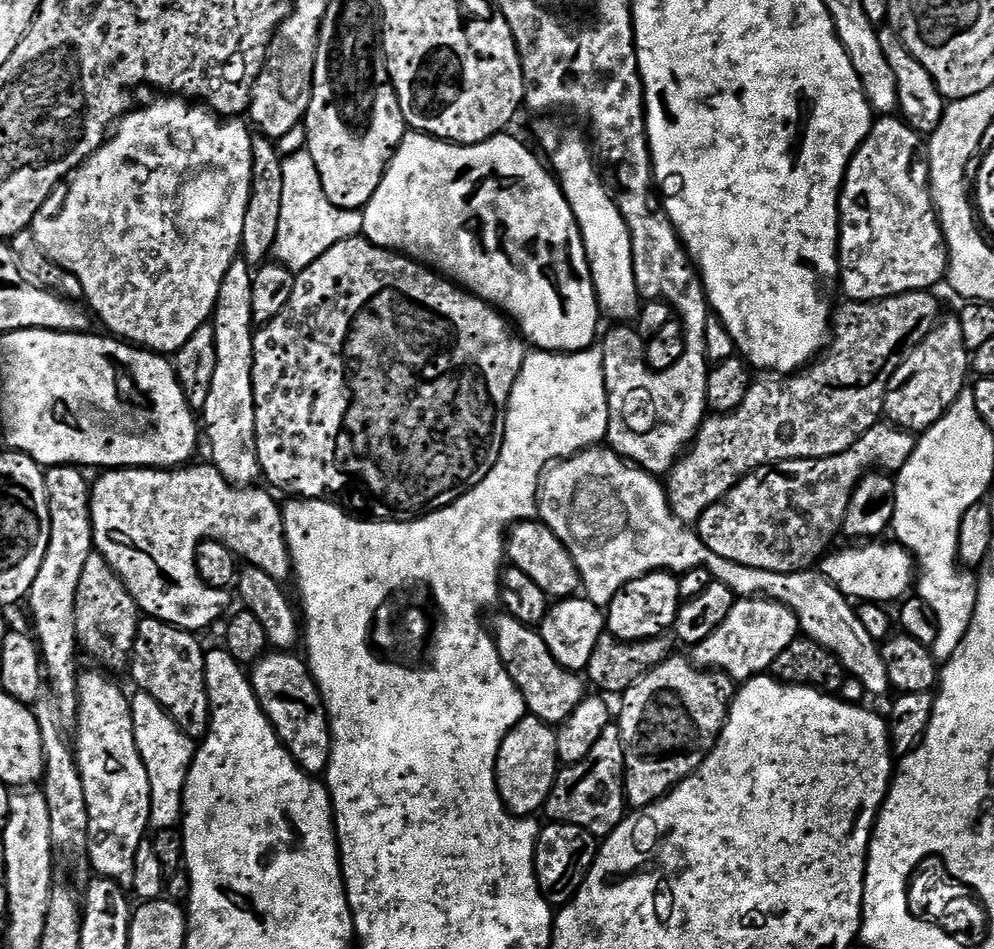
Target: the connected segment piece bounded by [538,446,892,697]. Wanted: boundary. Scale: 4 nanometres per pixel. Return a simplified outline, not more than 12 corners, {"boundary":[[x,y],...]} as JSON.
{"boundary":[[607,446],[549,467],[539,519],[607,609],[651,572],[704,568],[786,606],[869,697],[880,644],[818,570],[718,558],[665,485]]}

